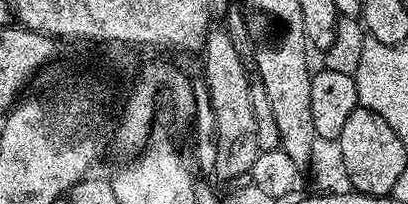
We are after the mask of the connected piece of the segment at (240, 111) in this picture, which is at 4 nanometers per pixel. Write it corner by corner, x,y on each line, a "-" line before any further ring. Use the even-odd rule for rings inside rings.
212,28
203,42
201,51
203,57
203,78
207,81
206,89
212,100
213,112
217,122
217,176
220,180
239,178
250,175
254,161
257,160
260,149
257,144
257,123
253,121
253,100
249,100
249,84
252,79
247,75
241,57
237,56
233,43
229,40
227,31
223,28

